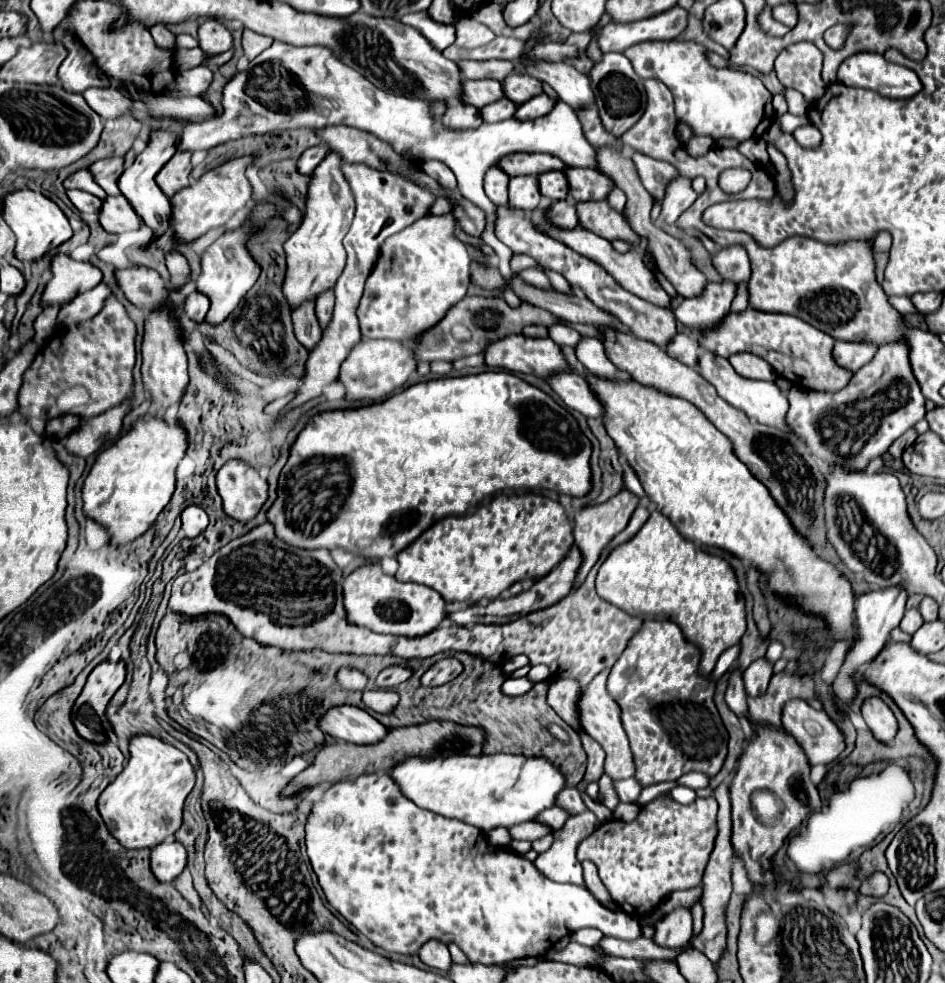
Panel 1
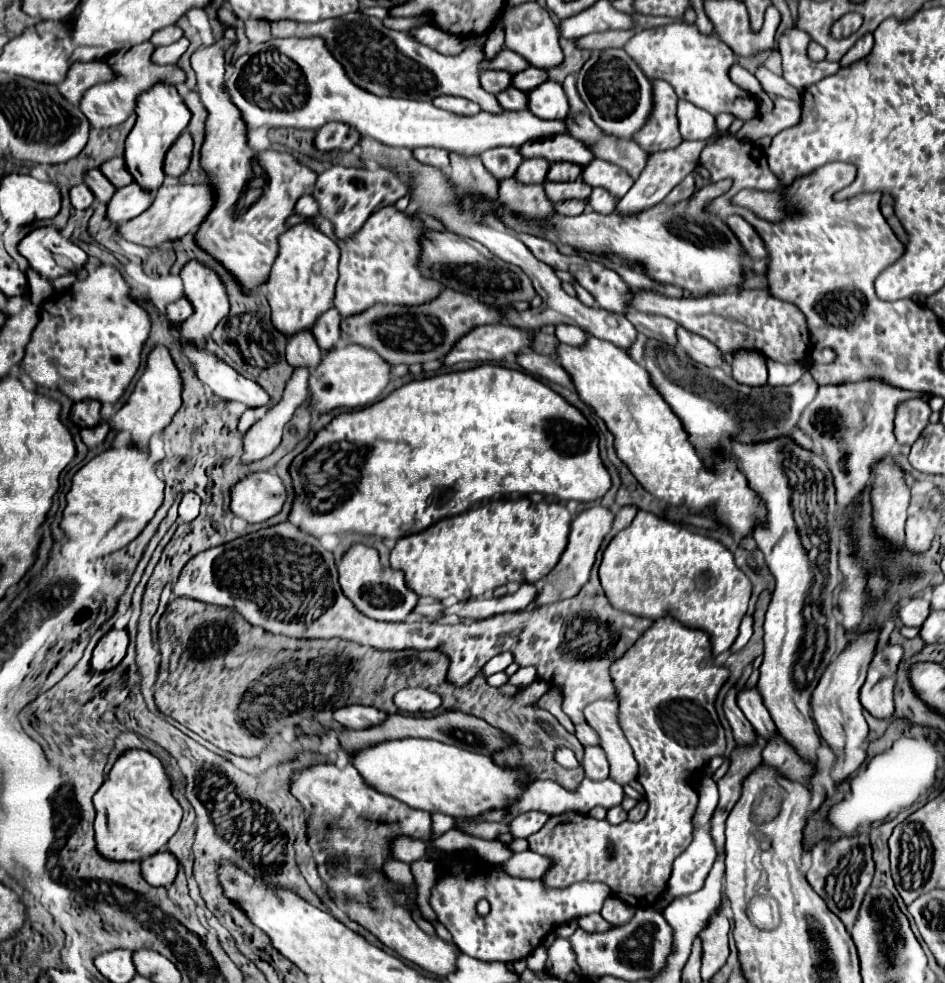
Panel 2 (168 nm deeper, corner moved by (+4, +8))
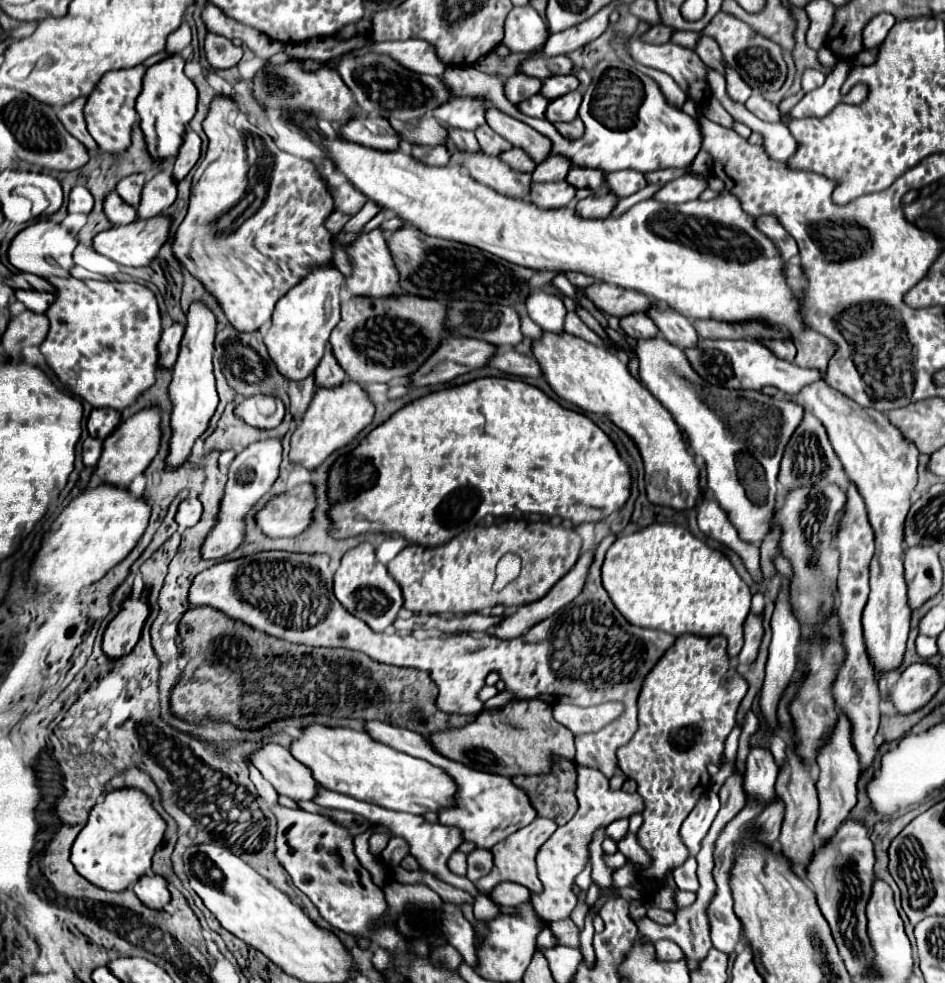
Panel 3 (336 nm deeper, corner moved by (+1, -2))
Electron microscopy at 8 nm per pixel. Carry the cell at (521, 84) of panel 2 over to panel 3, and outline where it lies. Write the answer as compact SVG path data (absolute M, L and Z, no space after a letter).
M567 74L567 76L551 76L547 80L543 80L543 86L539 90L541 96L549 98L549 100L555 100L567 92L573 92L579 88L579 80L573 76L573 74Z

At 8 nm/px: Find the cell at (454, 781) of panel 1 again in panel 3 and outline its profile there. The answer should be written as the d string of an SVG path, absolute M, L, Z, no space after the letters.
M307 726L291 744L291 754L311 768L315 780L327 790L353 796L397 812L427 814L457 806L459 786L451 774L427 760L399 752L387 744L375 742L363 730Z

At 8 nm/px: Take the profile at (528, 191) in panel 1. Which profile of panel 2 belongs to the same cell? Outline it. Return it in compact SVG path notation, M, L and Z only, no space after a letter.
M532 158L532 160L524 160L520 164L520 168L516 170L516 180L524 182L524 184L532 184L532 182L544 182L546 174L548 174L550 162L544 158Z

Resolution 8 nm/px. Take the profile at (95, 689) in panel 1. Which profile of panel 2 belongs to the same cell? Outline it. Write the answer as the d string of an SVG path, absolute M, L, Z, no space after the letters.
M110 630L100 638L92 654L92 670L104 672L114 668L126 654L128 648L128 632L126 630Z

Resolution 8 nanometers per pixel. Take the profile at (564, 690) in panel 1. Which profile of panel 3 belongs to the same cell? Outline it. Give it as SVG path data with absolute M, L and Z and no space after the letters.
M513 700L499 710L483 710L475 722L463 728L447 728L427 738L445 758L471 766L481 772L517 776L541 774L551 768L553 756L575 758L573 732L551 718L551 704L541 700Z

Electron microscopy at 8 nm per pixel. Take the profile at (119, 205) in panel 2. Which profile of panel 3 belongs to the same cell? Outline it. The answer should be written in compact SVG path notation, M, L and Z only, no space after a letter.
M171 166L157 172L151 180L145 182L141 202L137 206L137 218L153 218L167 210L177 196L175 180L171 178Z

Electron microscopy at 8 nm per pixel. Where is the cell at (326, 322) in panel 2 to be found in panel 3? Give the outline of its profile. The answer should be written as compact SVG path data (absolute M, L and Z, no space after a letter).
M327 346L327 348L325 348L325 354L323 354L323 358L321 358L321 362L319 362L317 368L315 368L315 382L317 382L319 386L331 388L331 386L341 384L343 380L345 380L345 372L343 372L343 368L339 366L339 362L335 360L335 356L333 356L333 352L331 352L331 346Z

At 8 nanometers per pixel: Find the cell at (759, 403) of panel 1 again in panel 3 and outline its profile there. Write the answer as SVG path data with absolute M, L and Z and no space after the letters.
M657 302L657 306L659 306L659 310L651 310L649 316L655 320L655 324L659 326L665 340L679 346L681 350L693 348L697 344L699 336L697 336L695 328L693 328L691 320L687 320L679 312L671 310L669 306L661 306L659 302Z

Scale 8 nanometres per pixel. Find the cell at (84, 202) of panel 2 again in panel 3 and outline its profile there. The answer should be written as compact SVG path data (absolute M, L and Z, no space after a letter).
M75 186L71 190L71 194L69 194L67 213L75 215L85 214L88 217L91 208L93 208L93 198L91 198L89 190L83 188L83 186Z

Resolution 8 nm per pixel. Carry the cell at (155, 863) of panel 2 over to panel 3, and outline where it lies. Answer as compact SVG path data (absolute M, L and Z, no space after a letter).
M147 872L135 886L133 886L135 894L139 896L141 902L145 902L145 906L153 908L153 910L161 910L163 906L167 906L167 902L171 900L169 894L169 882L165 876L155 874L155 872Z

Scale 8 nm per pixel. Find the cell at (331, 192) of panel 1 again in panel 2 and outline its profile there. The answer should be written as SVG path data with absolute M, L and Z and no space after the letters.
M298 224L280 238L280 254L272 266L270 278L264 286L270 304L272 326L286 338L310 330L312 324L332 308L332 292L338 280L340 250L334 240L318 232L312 224Z

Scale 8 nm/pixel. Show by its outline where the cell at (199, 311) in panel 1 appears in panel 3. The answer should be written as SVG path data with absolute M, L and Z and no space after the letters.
M173 322L167 330L163 330L161 342L159 342L159 366L161 368L173 368L175 358L179 354L179 342L183 338L185 326L179 322Z

